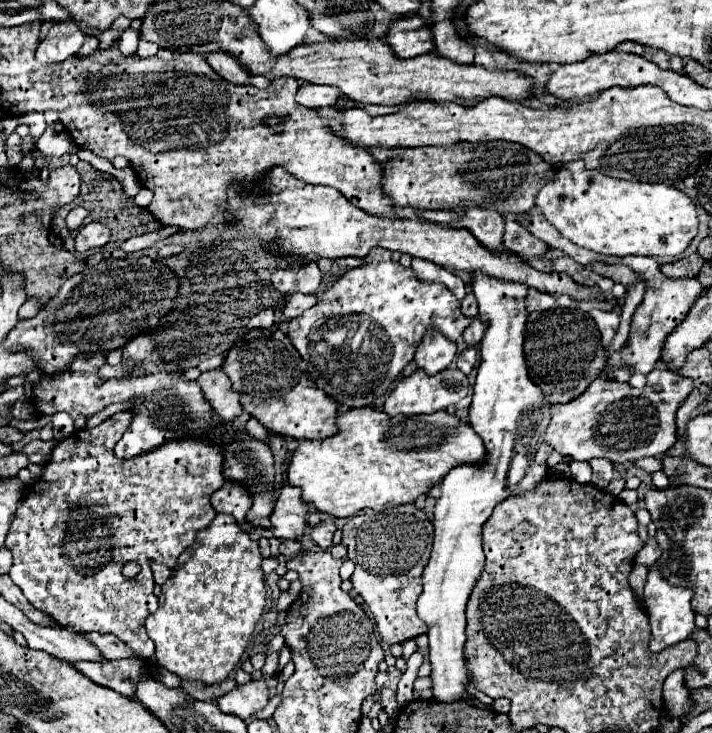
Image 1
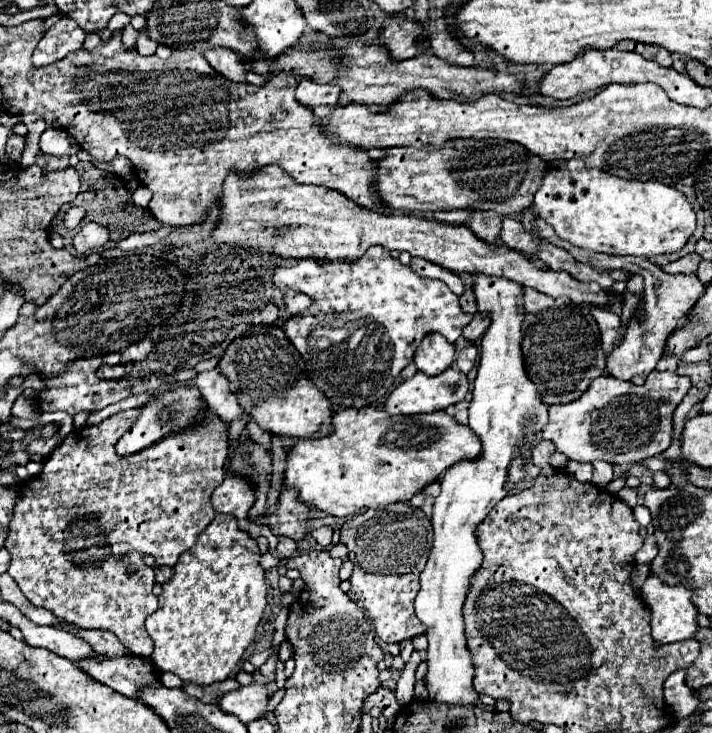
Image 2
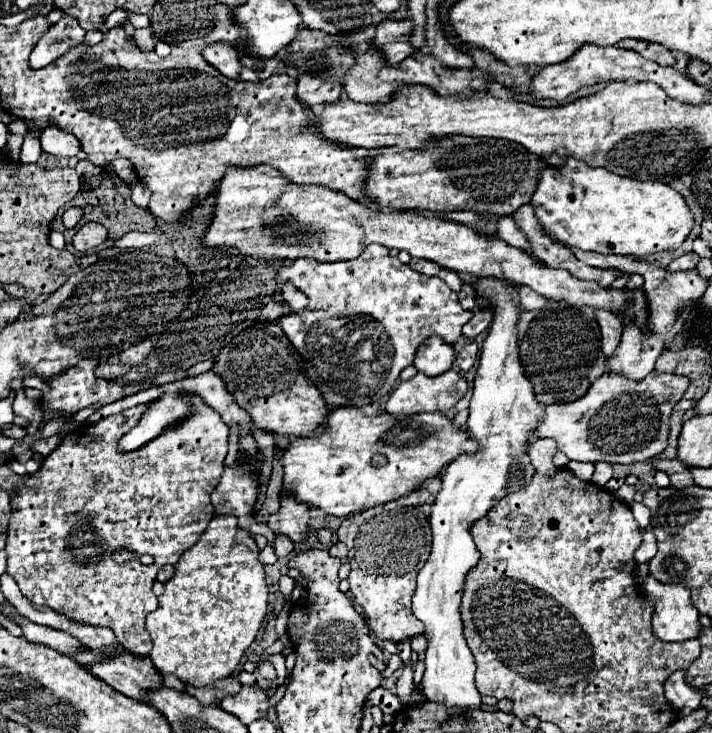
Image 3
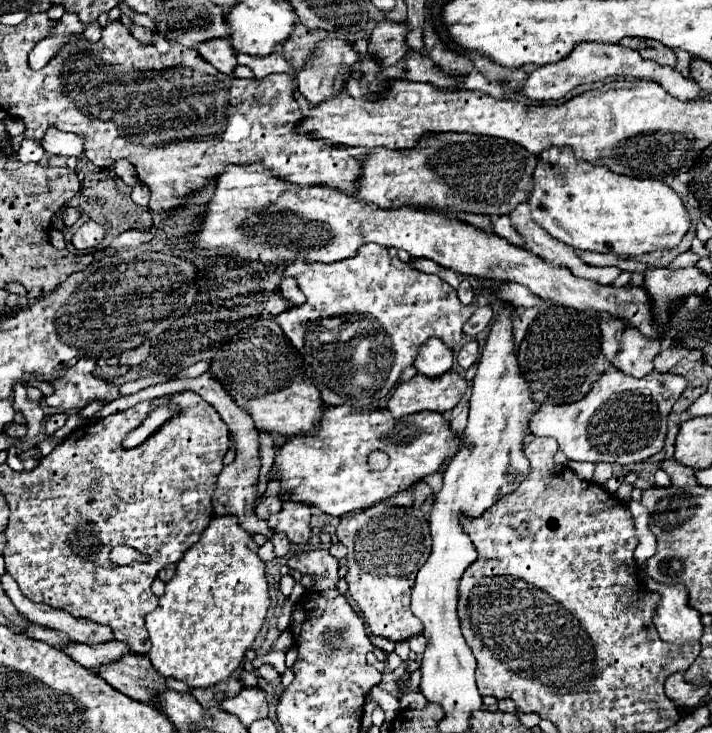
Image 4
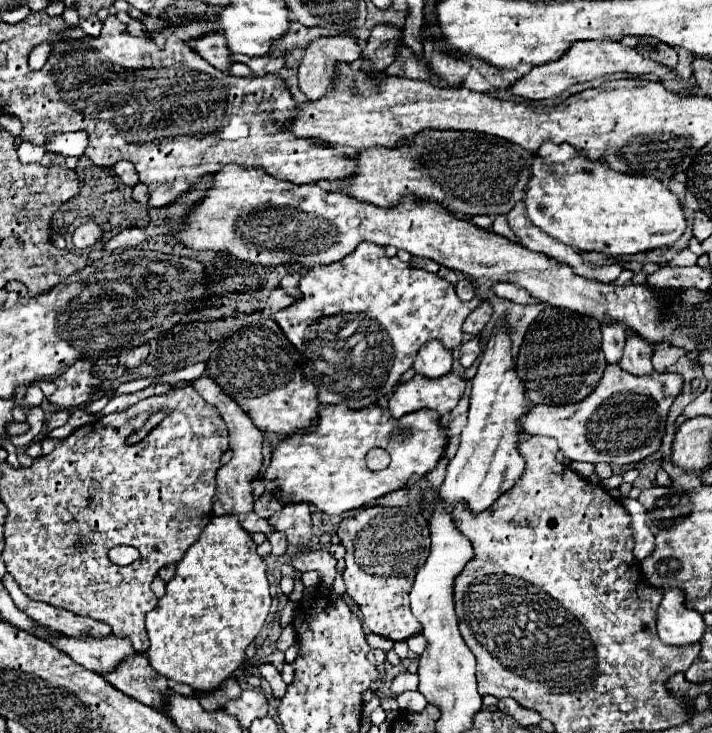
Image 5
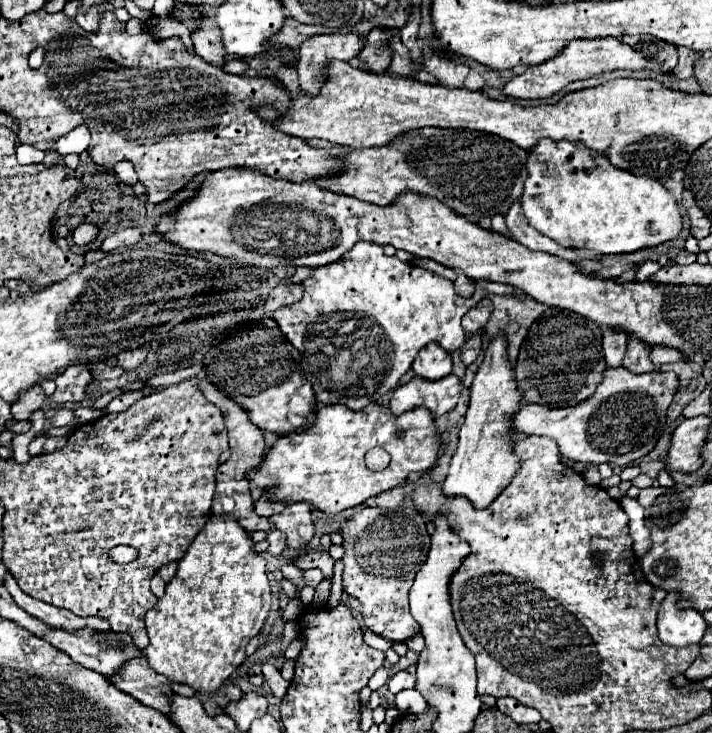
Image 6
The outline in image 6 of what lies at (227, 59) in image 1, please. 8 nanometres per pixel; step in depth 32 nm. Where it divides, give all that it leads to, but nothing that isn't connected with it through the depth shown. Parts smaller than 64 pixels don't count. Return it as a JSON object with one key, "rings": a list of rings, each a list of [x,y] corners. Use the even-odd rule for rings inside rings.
{"rings":[[[204,16],[200,20],[200,30],[194,30],[192,42],[194,42],[194,48],[200,58],[204,58],[206,62],[210,62],[218,68],[224,68],[226,50],[224,50],[222,38],[220,38],[220,30],[216,28],[212,18]]]}

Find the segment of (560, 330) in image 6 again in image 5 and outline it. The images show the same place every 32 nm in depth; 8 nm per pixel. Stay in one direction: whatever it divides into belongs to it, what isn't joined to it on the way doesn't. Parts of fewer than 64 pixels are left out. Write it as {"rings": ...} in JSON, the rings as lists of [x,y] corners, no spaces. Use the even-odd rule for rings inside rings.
{"rings":[[[490,294],[488,300],[494,308],[494,316],[480,334],[482,340],[490,336],[494,324],[502,318],[506,318],[508,326],[512,328],[526,328],[522,346],[516,356],[516,364],[518,376],[524,380],[528,398],[534,404],[574,404],[584,400],[594,390],[606,368],[604,352],[600,348],[602,332],[596,318],[546,304],[520,306],[494,294]]]}

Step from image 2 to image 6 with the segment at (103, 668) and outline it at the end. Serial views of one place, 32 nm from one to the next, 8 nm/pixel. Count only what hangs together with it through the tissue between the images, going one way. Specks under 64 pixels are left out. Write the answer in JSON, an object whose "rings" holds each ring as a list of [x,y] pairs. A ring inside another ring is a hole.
{"rings":[[[144,656],[128,660],[116,674],[108,678],[118,690],[130,694],[138,702],[170,716],[170,698],[174,696],[166,676],[160,676],[148,666]]]}

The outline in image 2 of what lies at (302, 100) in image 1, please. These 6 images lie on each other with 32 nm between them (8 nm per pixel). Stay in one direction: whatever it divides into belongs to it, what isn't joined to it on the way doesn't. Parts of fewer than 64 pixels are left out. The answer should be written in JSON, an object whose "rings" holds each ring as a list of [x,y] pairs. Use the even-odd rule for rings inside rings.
{"rings":[[[300,80],[296,90],[296,100],[308,108],[314,106],[336,106],[340,90],[328,84],[316,84],[312,80]]]}

